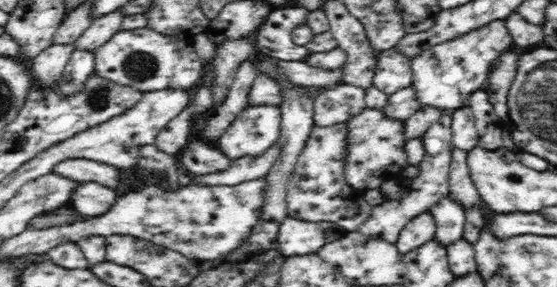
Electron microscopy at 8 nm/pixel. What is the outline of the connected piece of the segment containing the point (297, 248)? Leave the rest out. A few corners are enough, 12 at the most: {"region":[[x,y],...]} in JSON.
{"region":[[287,216],[278,232],[283,256],[318,252],[342,238],[333,222]]}

